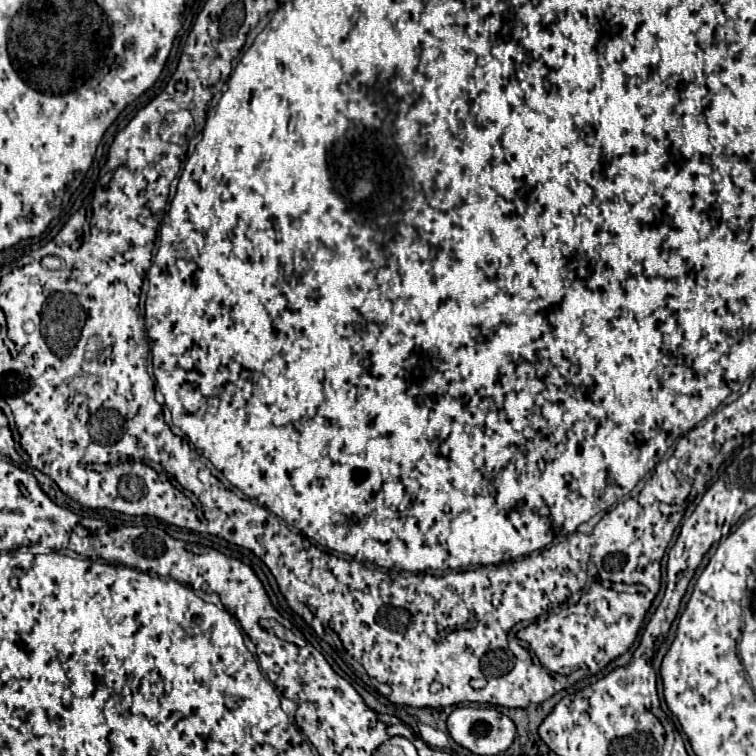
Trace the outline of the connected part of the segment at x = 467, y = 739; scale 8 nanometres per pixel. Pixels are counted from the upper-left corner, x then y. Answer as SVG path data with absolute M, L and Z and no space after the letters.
M456 707L446 725L450 737L476 755L502 753L516 737L514 723L492 707Z

